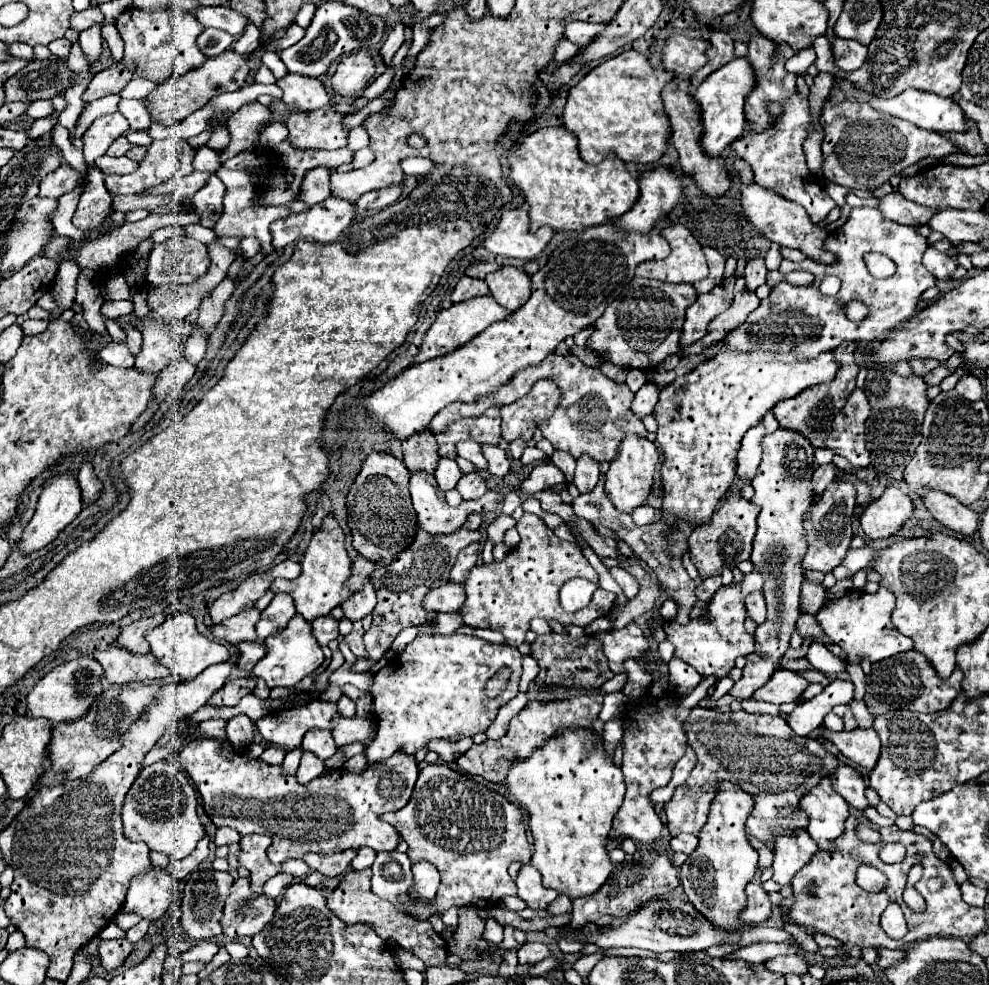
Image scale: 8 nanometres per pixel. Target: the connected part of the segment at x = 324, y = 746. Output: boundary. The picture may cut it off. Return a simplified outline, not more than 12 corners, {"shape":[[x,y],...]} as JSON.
{"shape":[[330,730],[304,736],[302,748],[328,760],[336,752]]}

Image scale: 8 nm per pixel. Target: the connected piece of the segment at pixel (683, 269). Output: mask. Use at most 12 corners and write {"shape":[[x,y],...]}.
{"shape":[[682,224],[662,228],[672,252],[636,276],[694,284],[708,276],[698,240]]}

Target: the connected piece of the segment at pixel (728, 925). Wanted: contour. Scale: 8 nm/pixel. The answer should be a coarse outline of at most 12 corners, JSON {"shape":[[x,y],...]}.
{"shape":[[720,780],[698,848],[680,866],[714,926],[742,926],[758,852],[744,834],[754,796]]}

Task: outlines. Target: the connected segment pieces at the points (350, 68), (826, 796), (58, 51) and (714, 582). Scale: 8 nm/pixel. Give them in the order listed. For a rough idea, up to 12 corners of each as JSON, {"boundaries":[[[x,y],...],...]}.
{"boundaries":[[[366,52],[344,56],[330,78],[332,96],[360,94],[374,76]],[[822,778],[800,798],[808,834],[822,850],[844,832],[848,802]],[[58,38],[48,44],[50,52],[58,58],[70,54],[70,42]],[[710,576],[696,588],[698,600],[708,602],[722,578]]]}

